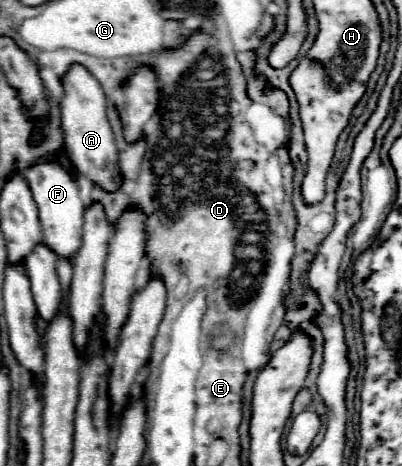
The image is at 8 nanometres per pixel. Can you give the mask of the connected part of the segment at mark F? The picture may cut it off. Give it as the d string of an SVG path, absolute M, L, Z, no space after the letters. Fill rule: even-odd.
M56 159L52 163L36 165L36 167L28 169L24 179L28 183L28 189L32 191L34 203L40 213L40 225L42 225L42 233L44 233L42 243L50 251L54 251L56 257L72 259L76 255L76 251L82 247L82 215L84 215L76 179L72 175L68 175L68 171Z

